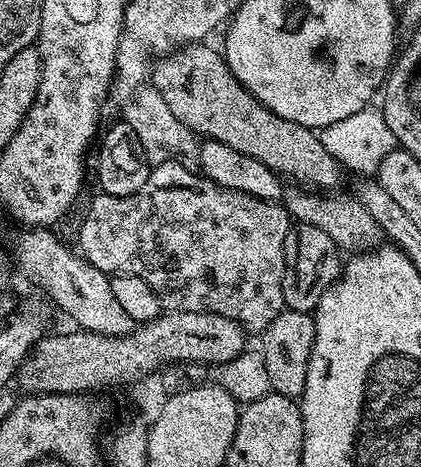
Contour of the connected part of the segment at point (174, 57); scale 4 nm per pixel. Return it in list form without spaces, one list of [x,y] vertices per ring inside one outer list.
[[[195,43],[183,45],[175,51],[159,56],[153,62],[149,72],[149,84],[156,91],[160,91],[164,103],[172,110],[172,115],[180,119],[191,131],[202,139],[228,143],[235,151],[244,151],[244,155],[252,155],[252,159],[260,159],[273,173],[289,179],[302,187],[313,187],[318,191],[334,191],[342,181],[344,170],[328,151],[324,151],[321,136],[315,130],[304,127],[300,123],[292,123],[280,115],[276,115],[264,103],[257,99],[238,82],[228,67],[225,56],[213,49],[210,43]]]

